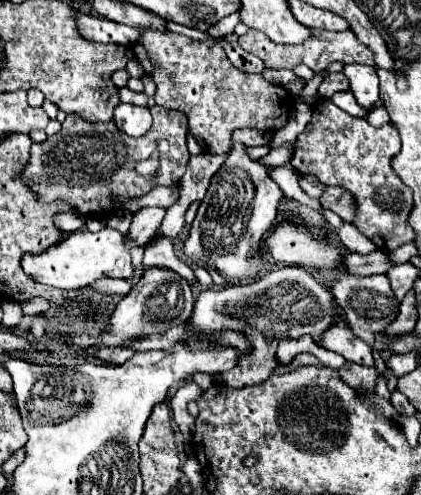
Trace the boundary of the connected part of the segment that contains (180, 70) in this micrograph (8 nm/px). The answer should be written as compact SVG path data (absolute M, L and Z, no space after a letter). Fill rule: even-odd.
M148 30L132 46L132 52L158 86L154 96L156 104L184 112L190 130L204 152L226 154L232 146L232 132L236 128L278 132L288 124L294 112L294 100L282 86L266 82L260 74L238 70L228 60L224 48L212 38L194 40L174 32Z

